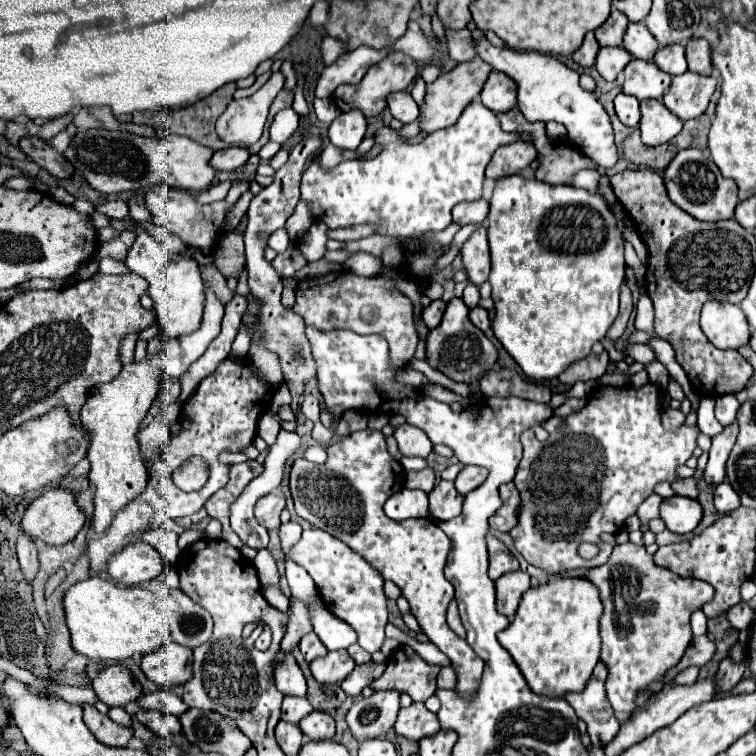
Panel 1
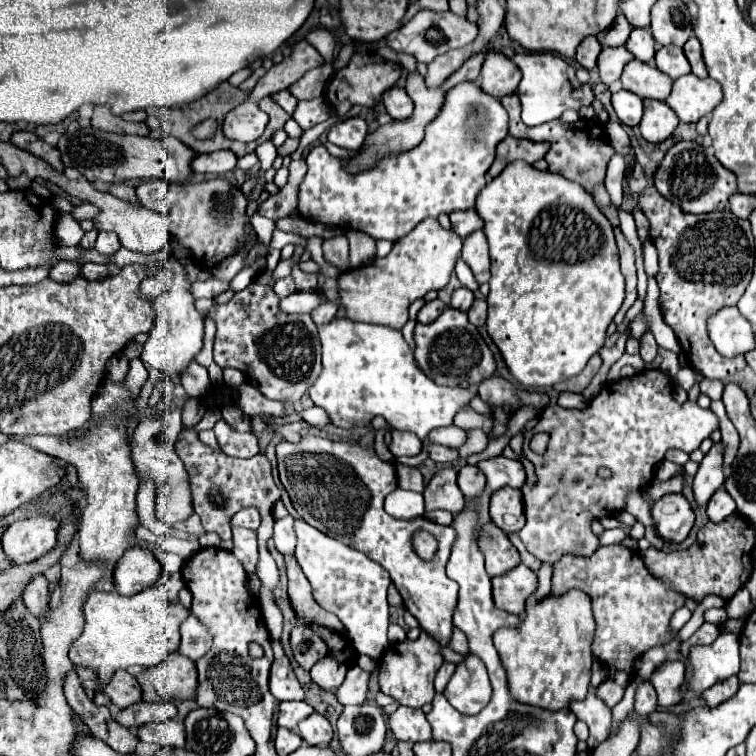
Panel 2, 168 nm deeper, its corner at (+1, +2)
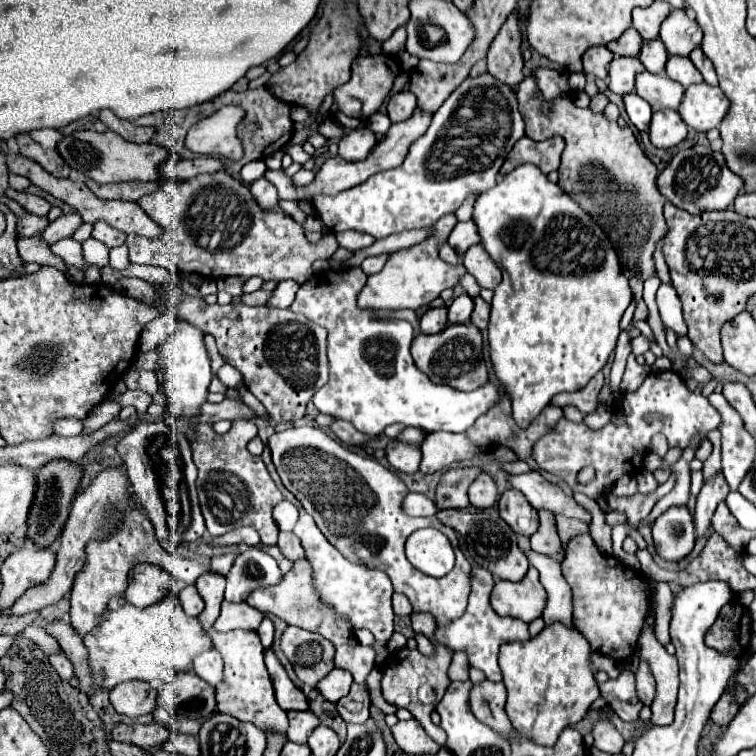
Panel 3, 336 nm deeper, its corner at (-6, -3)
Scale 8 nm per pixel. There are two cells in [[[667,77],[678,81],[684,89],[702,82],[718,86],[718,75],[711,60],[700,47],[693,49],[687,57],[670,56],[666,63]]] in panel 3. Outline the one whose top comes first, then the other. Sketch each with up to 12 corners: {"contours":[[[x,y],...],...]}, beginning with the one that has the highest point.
{"contours":[[[700,47],[689,54],[707,85],[718,86],[718,75]],[[670,56],[665,74],[684,89],[704,82],[689,56]]]}

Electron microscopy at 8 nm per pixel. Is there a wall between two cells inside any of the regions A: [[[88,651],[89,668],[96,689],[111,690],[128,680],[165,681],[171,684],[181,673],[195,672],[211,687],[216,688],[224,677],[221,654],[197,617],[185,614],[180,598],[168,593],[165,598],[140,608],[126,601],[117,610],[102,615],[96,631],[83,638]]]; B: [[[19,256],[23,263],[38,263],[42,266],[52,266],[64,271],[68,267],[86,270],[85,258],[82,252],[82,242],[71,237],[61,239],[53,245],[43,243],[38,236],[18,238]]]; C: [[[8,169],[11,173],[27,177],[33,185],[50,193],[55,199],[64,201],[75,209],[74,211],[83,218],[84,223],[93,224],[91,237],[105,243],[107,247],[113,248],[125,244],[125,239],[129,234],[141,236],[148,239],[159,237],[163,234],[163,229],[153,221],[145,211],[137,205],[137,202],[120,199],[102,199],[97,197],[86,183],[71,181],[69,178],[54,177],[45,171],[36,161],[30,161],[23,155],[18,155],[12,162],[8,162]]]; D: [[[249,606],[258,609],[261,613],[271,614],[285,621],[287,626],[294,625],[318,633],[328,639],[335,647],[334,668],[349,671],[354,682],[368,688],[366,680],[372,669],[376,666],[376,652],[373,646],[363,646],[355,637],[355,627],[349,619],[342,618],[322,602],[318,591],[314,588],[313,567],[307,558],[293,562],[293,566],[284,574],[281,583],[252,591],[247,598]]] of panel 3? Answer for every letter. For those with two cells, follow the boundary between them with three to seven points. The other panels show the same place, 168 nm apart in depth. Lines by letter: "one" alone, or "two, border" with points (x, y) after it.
A: two, border (213, 649), (210, 648), (203, 651), (193, 661), (193, 671)
B: two, border (50, 246), (50, 250), (64, 262), (66, 267)
C: two, border (93, 224), (98, 219), (102, 219), (127, 235)
D: one

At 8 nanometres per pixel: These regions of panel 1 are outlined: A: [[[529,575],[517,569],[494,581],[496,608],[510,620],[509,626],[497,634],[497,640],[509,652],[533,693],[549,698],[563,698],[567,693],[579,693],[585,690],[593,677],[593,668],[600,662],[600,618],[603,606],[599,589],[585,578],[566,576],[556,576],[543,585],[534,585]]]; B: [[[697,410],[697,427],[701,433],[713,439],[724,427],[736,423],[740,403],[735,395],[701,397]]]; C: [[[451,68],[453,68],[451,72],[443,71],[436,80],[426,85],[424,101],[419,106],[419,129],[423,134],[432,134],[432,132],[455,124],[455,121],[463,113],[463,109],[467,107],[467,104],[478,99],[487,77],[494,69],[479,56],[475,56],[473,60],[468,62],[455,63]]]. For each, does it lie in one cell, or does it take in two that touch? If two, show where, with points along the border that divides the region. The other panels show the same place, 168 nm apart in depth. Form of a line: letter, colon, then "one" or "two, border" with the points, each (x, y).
A: two, border (534, 585), (521, 596), (511, 621)
B: two, border (716, 397), (713, 404), (713, 414), (724, 426)
C: one

